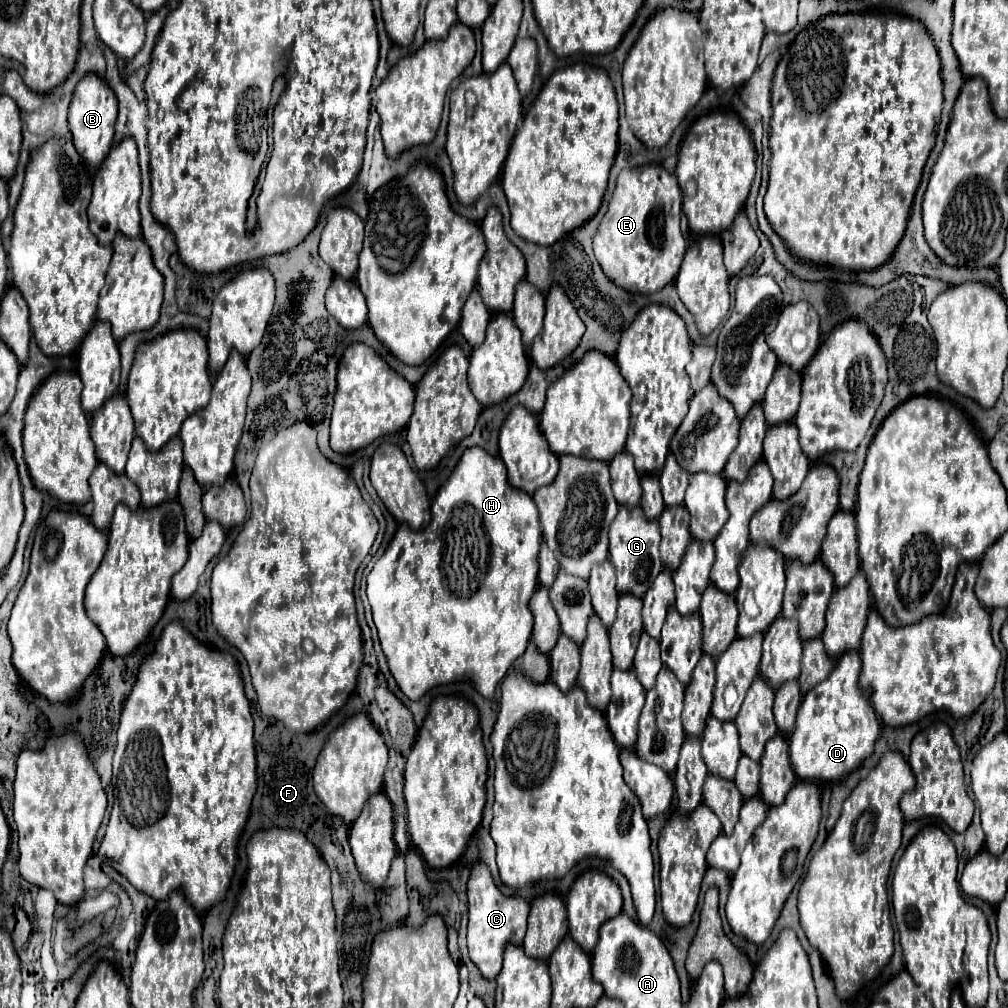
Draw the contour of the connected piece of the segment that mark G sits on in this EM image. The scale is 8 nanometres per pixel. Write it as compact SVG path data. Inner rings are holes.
M619 506L617 518L609 532L609 560L617 568L617 592L633 594L643 598L647 588L653 584L653 578L663 570L659 556L659 522L645 518L641 506L627 508Z

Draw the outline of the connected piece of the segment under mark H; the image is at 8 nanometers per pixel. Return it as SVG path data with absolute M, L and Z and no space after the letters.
M477 446L467 448L463 452L463 456L459 458L451 476L439 488L439 492L433 500L433 506L431 506L431 524L421 532L411 530L405 524L401 524L397 528L397 532L395 532L391 544L387 546L385 554L375 562L373 570L367 574L367 598L369 598L371 608L373 608L373 620L375 620L375 626L379 630L379 640L381 640L383 652L387 656L389 670L395 676L399 688L403 690L403 694L409 700L419 700L427 690L441 686L441 684L449 684L455 678L459 680L465 674L473 678L475 688L483 694L483 698L493 698L497 684L507 676L511 664L525 652L525 646L527 646L529 636L531 636L533 618L527 610L527 604L529 604L533 590L537 588L537 552L539 552L541 536L543 536L543 530L541 530L541 524L539 524L539 518L537 518L537 508L535 508L533 498L529 494L517 490L517 488L511 488L507 474L505 474L505 466L501 466L501 458L491 456L489 452L485 452Z

